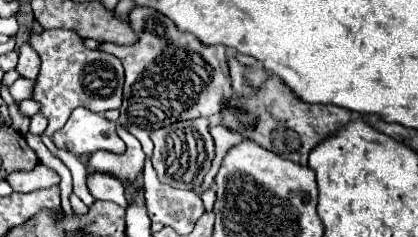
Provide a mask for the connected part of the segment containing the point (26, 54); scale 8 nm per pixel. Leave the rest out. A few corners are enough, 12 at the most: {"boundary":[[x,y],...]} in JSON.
{"boundary":[[24,44],[16,72],[36,82],[41,60],[37,52]]}

